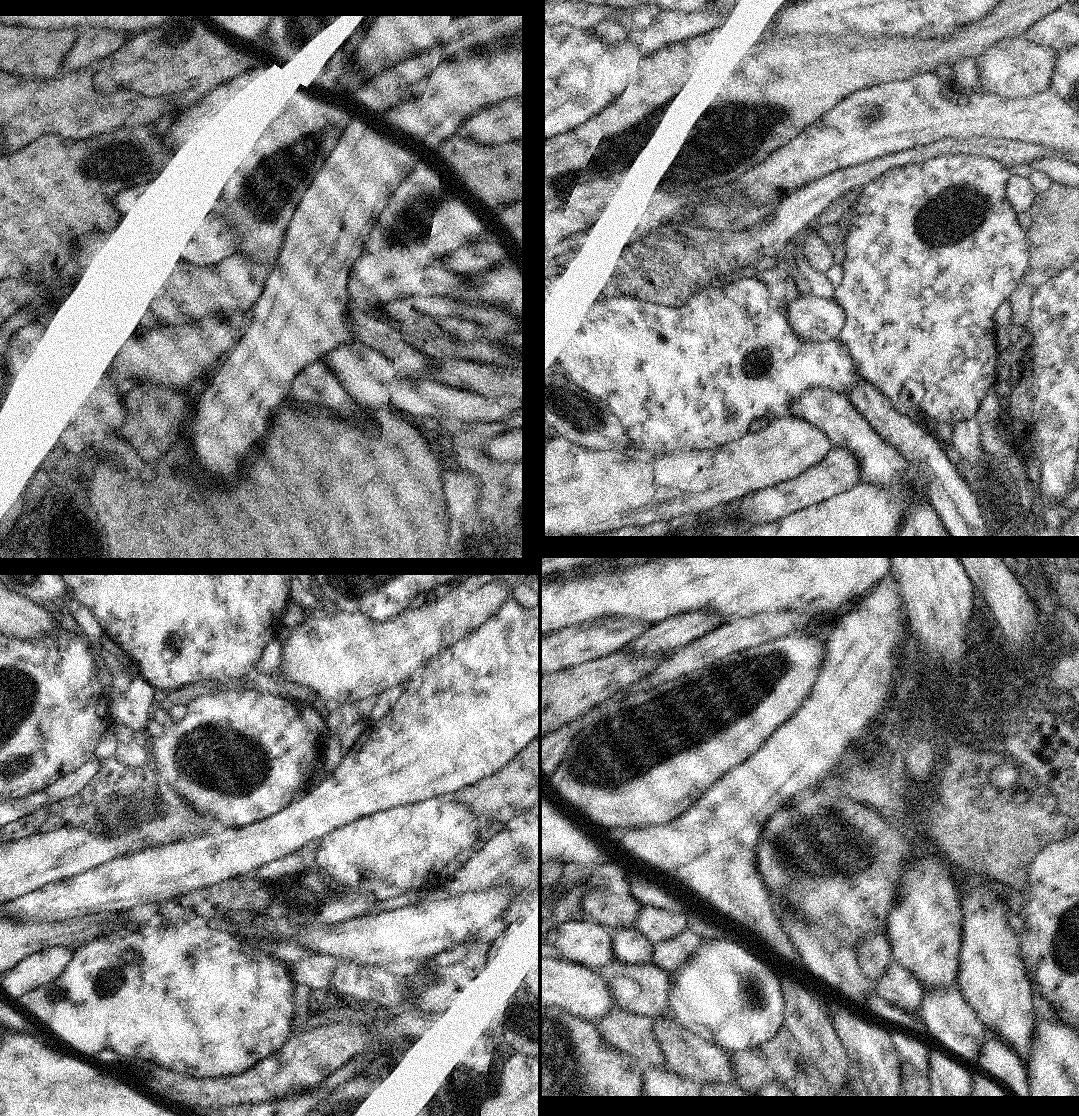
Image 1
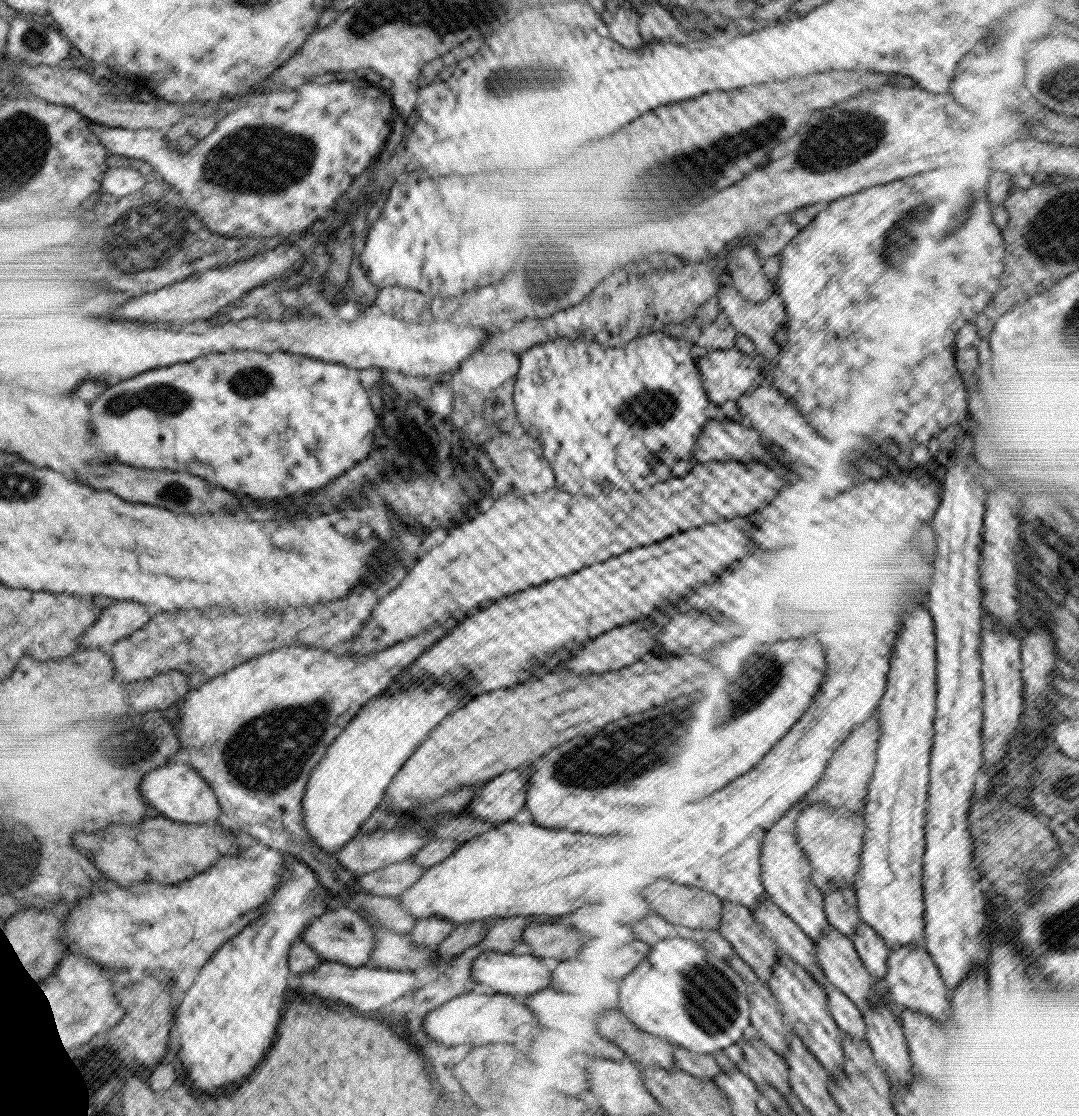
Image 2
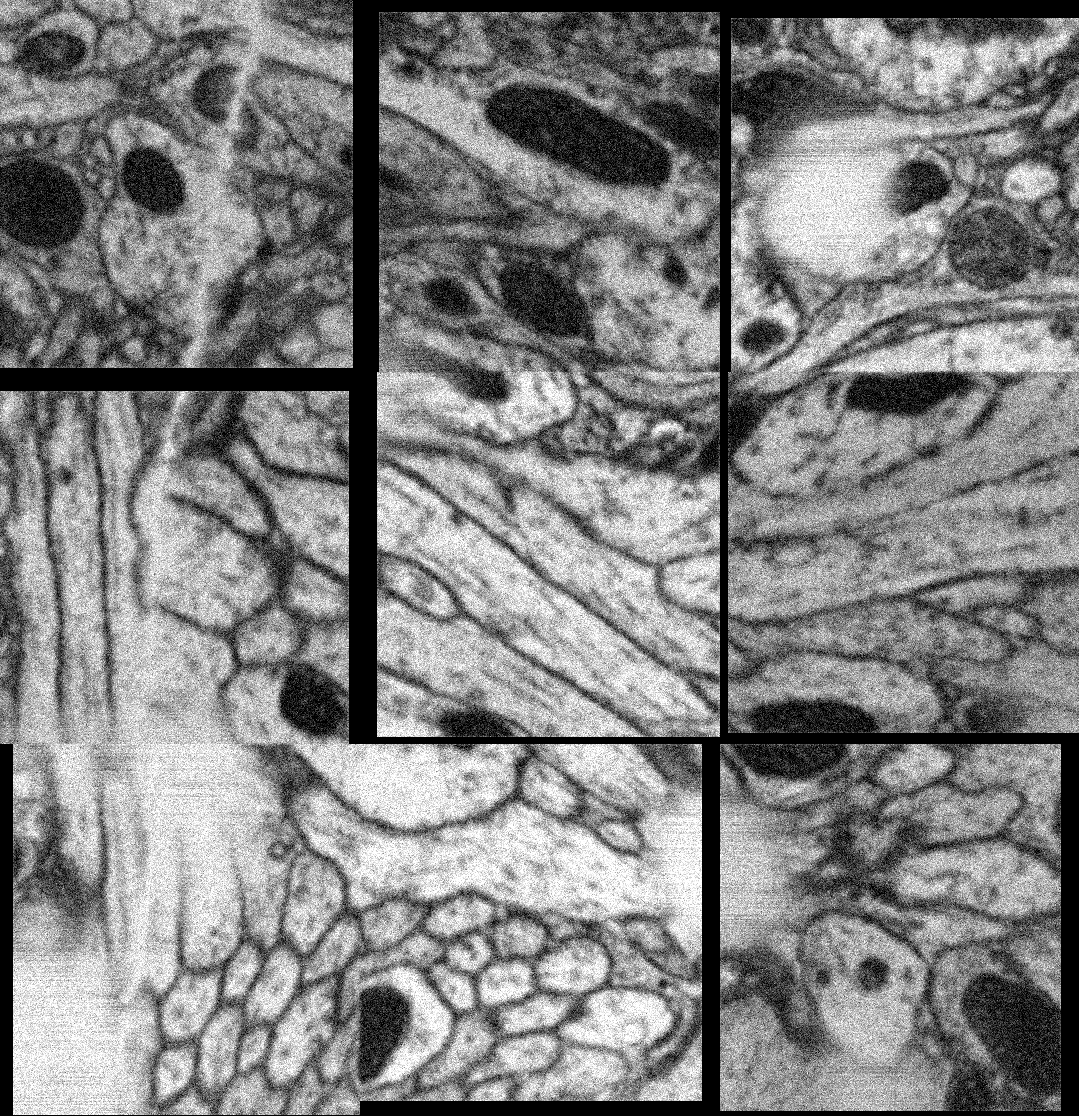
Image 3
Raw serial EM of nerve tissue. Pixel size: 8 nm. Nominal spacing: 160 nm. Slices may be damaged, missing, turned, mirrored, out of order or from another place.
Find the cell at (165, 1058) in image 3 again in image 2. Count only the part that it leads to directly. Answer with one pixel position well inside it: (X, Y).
(927, 1045)

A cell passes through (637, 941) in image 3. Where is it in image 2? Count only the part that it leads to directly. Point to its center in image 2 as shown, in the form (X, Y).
(430, 933)

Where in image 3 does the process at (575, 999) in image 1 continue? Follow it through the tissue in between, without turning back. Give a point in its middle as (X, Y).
(613, 1019)

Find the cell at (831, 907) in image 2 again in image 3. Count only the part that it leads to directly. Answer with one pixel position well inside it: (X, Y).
(252, 794)

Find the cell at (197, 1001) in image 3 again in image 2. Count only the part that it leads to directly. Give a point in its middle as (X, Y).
(913, 982)

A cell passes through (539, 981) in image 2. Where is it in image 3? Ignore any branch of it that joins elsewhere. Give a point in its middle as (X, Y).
(581, 966)

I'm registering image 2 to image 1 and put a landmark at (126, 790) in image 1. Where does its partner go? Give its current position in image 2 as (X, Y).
(152, 218)

